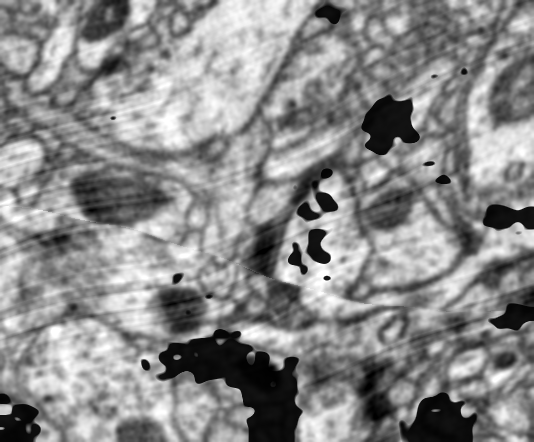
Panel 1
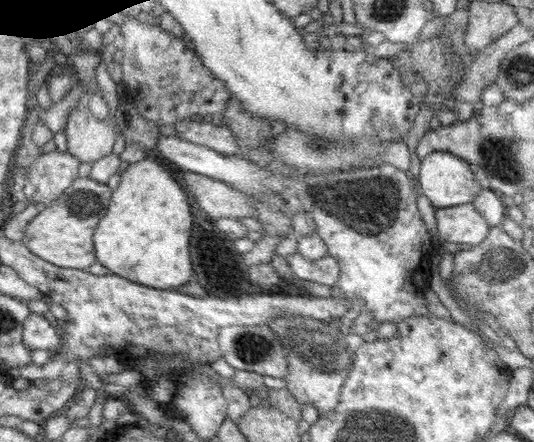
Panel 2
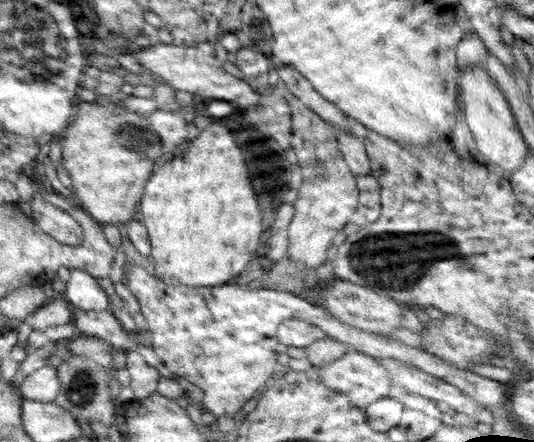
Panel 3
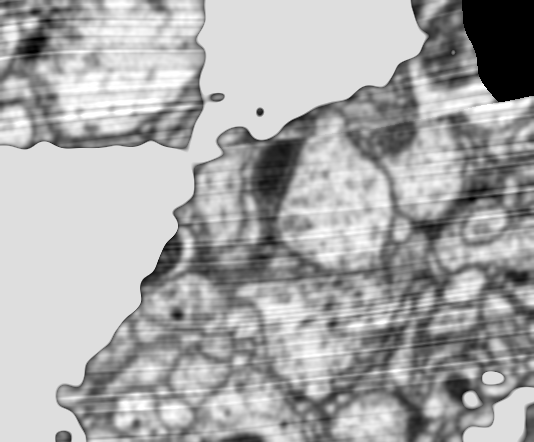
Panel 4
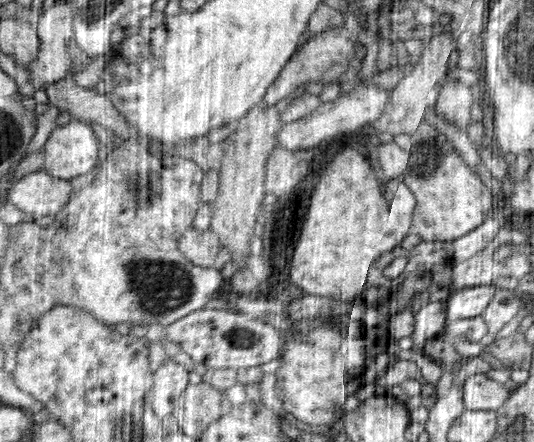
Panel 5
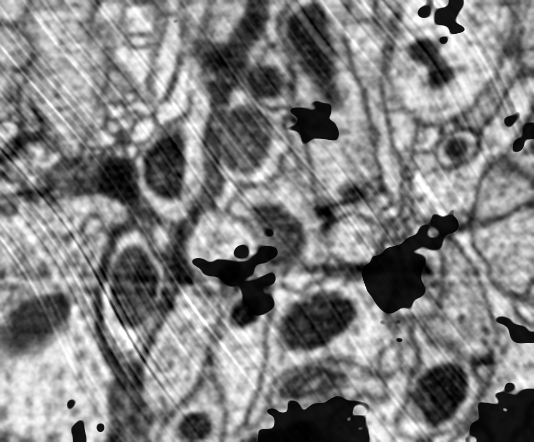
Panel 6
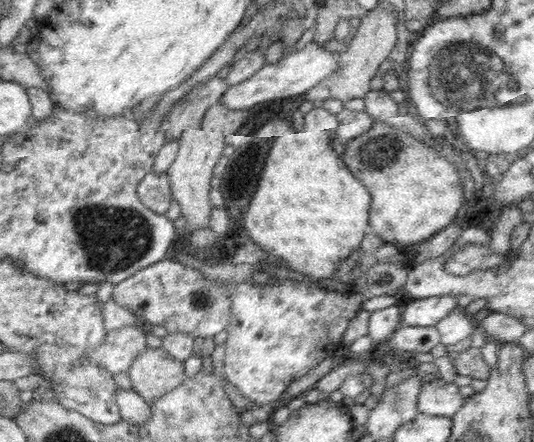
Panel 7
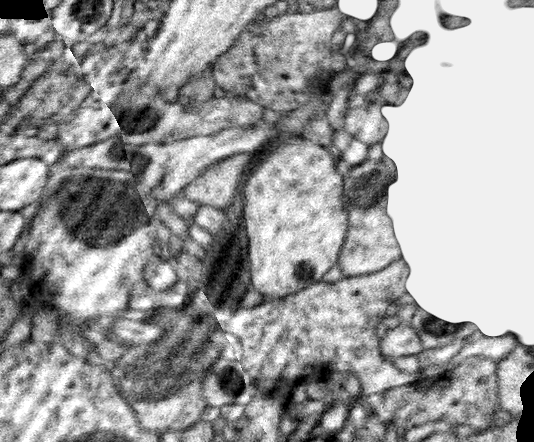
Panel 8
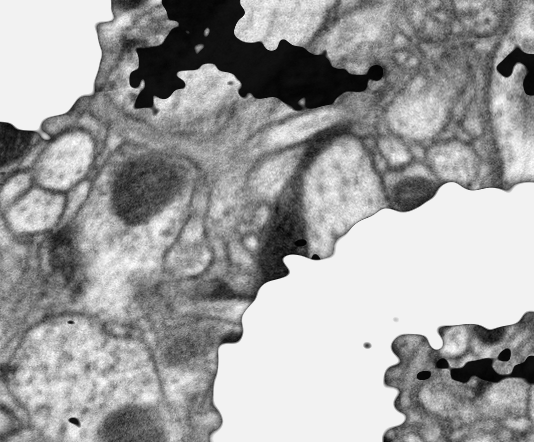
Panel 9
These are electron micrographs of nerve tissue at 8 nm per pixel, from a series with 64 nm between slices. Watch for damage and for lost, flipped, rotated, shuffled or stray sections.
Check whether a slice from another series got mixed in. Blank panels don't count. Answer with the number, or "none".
6

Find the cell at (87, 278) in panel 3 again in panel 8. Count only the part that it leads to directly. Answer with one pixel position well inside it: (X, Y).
(404, 341)

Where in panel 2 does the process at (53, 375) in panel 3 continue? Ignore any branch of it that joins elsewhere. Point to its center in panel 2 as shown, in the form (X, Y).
(7, 441)

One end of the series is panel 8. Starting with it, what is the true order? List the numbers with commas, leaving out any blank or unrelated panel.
8, 2, 9, 1, 5, 7, 4, 3

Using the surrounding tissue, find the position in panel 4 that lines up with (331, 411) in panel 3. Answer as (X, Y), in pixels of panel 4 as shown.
(220, 406)

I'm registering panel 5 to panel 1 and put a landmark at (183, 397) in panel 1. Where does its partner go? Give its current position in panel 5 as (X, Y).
(162, 373)

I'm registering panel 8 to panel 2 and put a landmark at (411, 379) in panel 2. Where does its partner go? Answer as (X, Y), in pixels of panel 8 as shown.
(56, 406)

